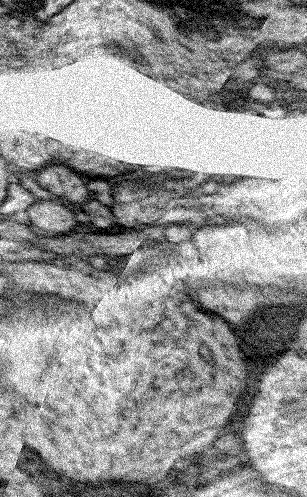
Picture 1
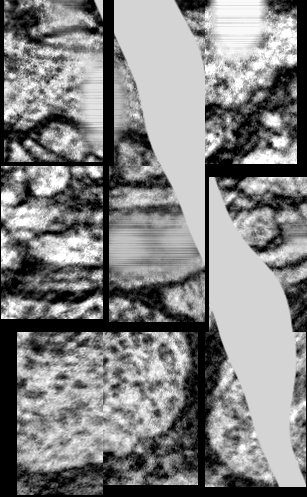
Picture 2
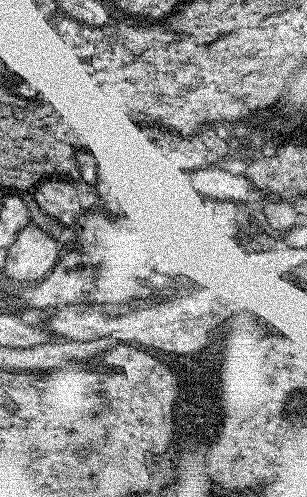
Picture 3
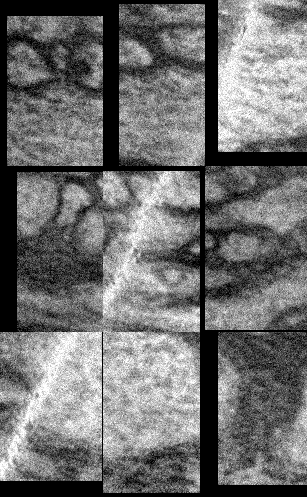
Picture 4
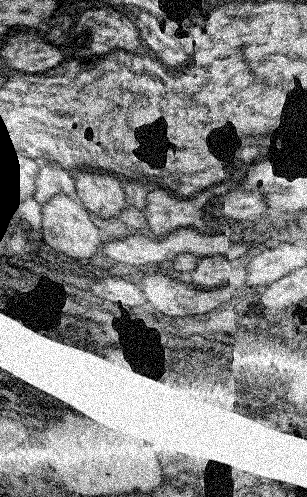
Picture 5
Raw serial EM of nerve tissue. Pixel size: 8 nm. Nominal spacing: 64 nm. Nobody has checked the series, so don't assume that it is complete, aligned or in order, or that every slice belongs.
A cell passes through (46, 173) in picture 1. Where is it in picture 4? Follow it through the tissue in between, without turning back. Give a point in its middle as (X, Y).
(107, 187)

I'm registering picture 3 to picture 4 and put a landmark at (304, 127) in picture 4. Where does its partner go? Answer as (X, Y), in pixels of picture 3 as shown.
(261, 107)

